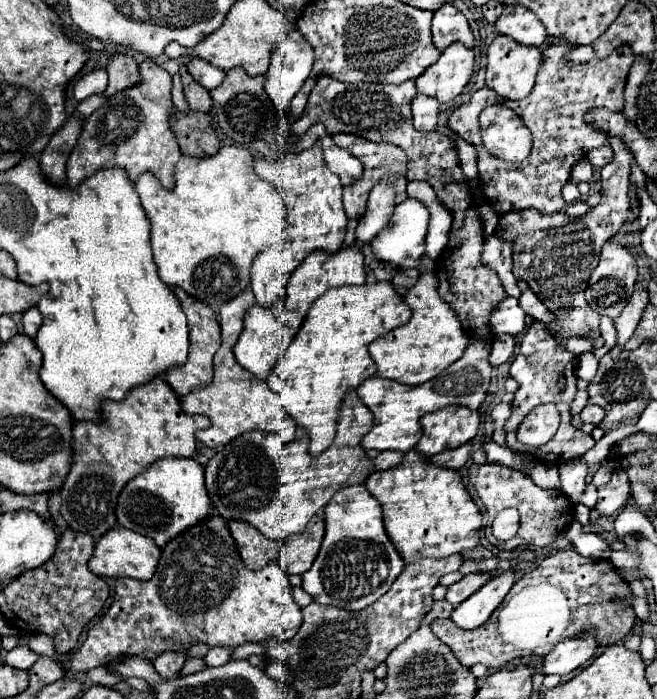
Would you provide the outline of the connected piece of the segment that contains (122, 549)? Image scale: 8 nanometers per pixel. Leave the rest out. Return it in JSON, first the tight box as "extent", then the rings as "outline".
{"extent":[88,525,160,581],"outline":[[[116,525],[108,533],[104,533],[104,537],[100,537],[88,567],[92,573],[100,577],[132,577],[132,579],[146,581],[148,577],[154,575],[158,559],[160,559],[160,547],[152,539]]]}

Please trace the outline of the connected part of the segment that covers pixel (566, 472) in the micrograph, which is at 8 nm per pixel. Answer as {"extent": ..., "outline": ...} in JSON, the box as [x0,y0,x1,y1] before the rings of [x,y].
{"extent":[558,459,588,503],"outline":[[[576,459],[576,461],[568,461],[564,465],[558,467],[560,469],[560,491],[574,503],[580,503],[580,497],[586,489],[586,475],[588,475],[588,467],[584,463],[584,459]]]}

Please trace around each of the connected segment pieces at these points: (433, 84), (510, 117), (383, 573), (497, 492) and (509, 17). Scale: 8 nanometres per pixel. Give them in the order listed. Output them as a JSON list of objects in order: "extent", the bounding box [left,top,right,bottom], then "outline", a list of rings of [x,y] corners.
[{"extent":[418,43,474,103],"outline":[[[452,43],[440,59],[430,65],[418,79],[418,93],[436,97],[440,103],[446,103],[462,93],[474,71],[474,51],[466,45]]]},{"extent":[480,105,530,163],"outline":[[[504,105],[486,107],[480,113],[480,129],[486,149],[500,159],[518,163],[530,153],[530,131],[524,127],[522,119]]]},{"extent":[302,483,404,611],"outline":[[[364,483],[338,489],[324,507],[324,543],[312,567],[302,575],[302,589],[322,605],[348,611],[360,611],[382,597],[404,569],[404,561],[388,539],[382,521],[380,503],[372,499]]]},{"extent":[468,463,574,551],"outline":[[[472,463],[468,469],[468,477],[474,483],[476,491],[480,493],[480,499],[488,511],[488,521],[492,521],[498,515],[498,511],[504,511],[508,507],[514,507],[520,513],[520,529],[518,529],[516,537],[512,537],[508,541],[496,541],[496,539],[492,541],[498,545],[498,549],[512,551],[512,549],[526,547],[526,545],[546,547],[574,519],[574,507],[560,491],[538,487],[526,473],[522,473],[518,469],[510,469],[510,467],[496,465],[496,463],[484,463],[484,465]]]},{"extent":[496,5,548,45],"outline":[[[522,5],[504,7],[502,15],[496,21],[496,29],[498,33],[508,35],[524,45],[542,45],[544,39],[548,37],[540,19],[530,9],[524,9]]]}]

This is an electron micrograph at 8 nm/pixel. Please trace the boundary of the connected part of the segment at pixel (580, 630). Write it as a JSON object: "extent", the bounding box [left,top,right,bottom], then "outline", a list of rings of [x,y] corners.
{"extent":[432,547,636,669],"outline":[[[568,547],[568,549],[560,549],[560,551],[552,553],[550,557],[542,559],[536,569],[532,569],[520,581],[516,581],[514,587],[510,589],[510,593],[500,603],[500,607],[496,607],[496,611],[490,615],[490,619],[484,625],[464,631],[450,619],[436,619],[432,623],[432,631],[436,633],[438,639],[442,639],[452,649],[452,653],[458,657],[458,661],[462,665],[472,667],[476,663],[482,663],[488,669],[500,669],[516,659],[544,657],[562,639],[584,637],[592,629],[596,631],[594,637],[598,641],[598,647],[610,645],[610,639],[612,639],[612,643],[620,643],[632,631],[632,627],[636,623],[636,613],[630,605],[632,599],[634,599],[634,593],[630,591],[628,583],[618,573],[618,569],[610,567],[610,563],[604,559],[592,561],[588,557],[582,557],[580,553],[576,553],[576,549]]]}

